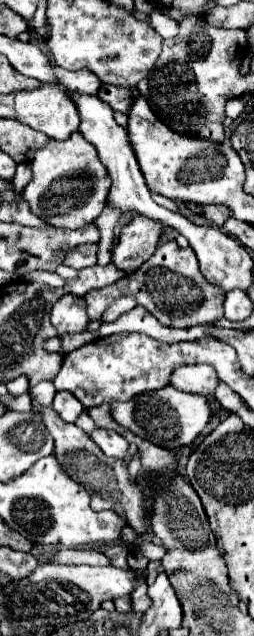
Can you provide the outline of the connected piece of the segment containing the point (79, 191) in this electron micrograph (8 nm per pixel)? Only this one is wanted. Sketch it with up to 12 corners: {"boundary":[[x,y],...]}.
{"boundary":[[80,131],[34,155],[22,197],[50,221],[82,199],[104,209],[110,177]]}

